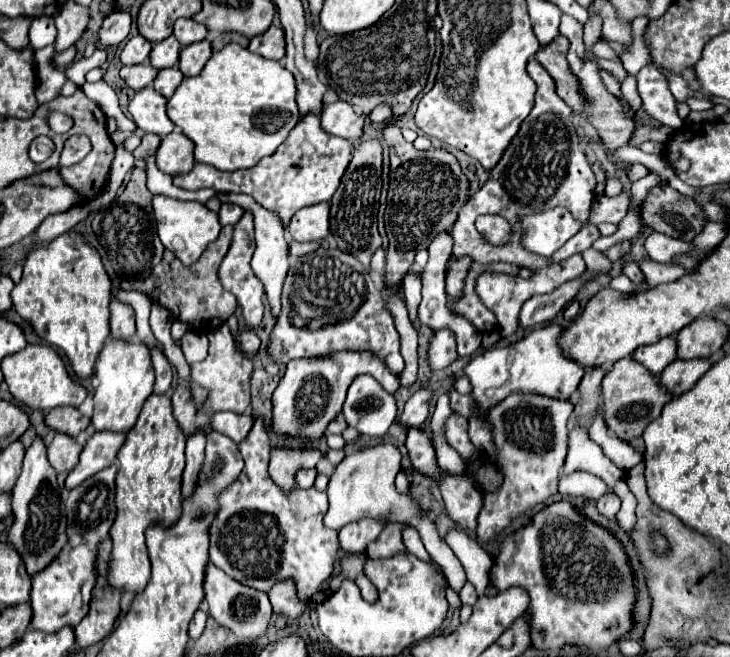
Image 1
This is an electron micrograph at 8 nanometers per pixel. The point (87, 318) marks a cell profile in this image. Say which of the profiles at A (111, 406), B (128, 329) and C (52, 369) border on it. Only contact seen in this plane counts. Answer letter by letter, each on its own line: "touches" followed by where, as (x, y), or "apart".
A: touches (96, 360)
B: touches (109, 314)
C: touches (50, 345)

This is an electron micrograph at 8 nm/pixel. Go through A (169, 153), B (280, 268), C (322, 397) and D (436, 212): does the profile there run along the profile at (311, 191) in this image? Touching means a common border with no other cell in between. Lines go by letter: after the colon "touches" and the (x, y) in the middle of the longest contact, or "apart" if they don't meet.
A: touches (185, 173)
B: touches (257, 203)
C: apart
D: apart

